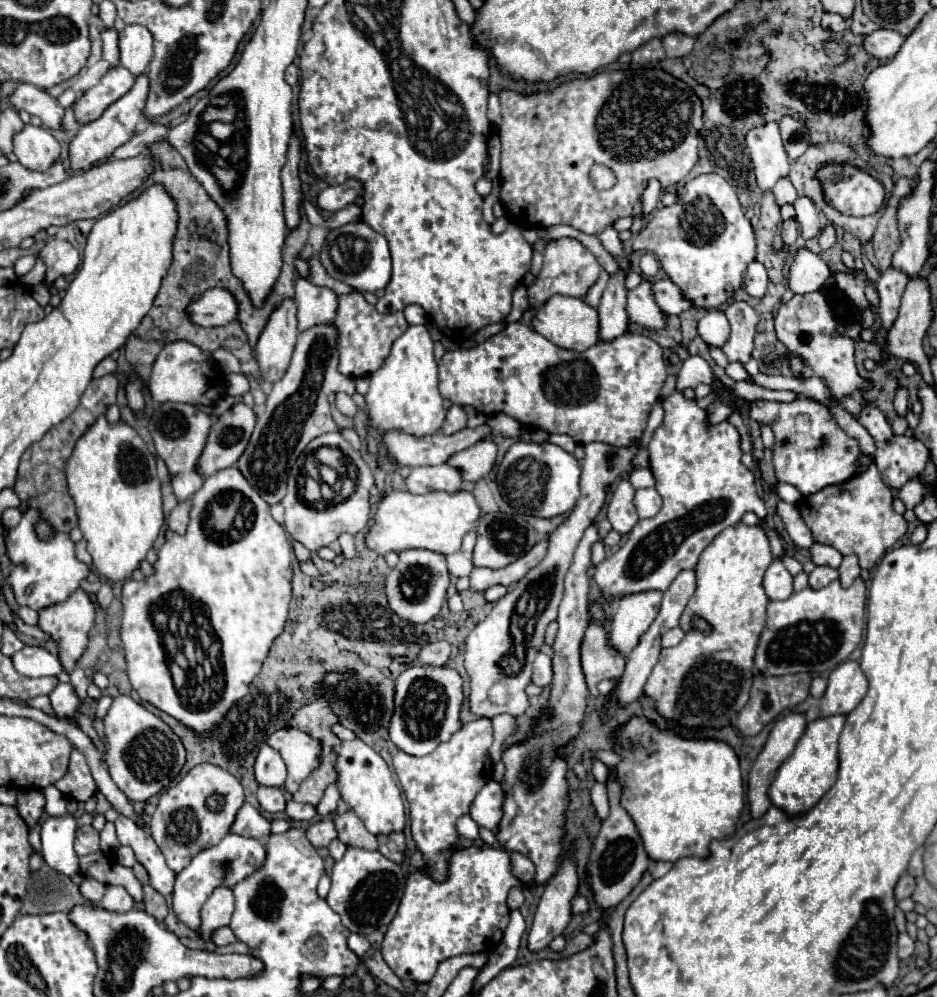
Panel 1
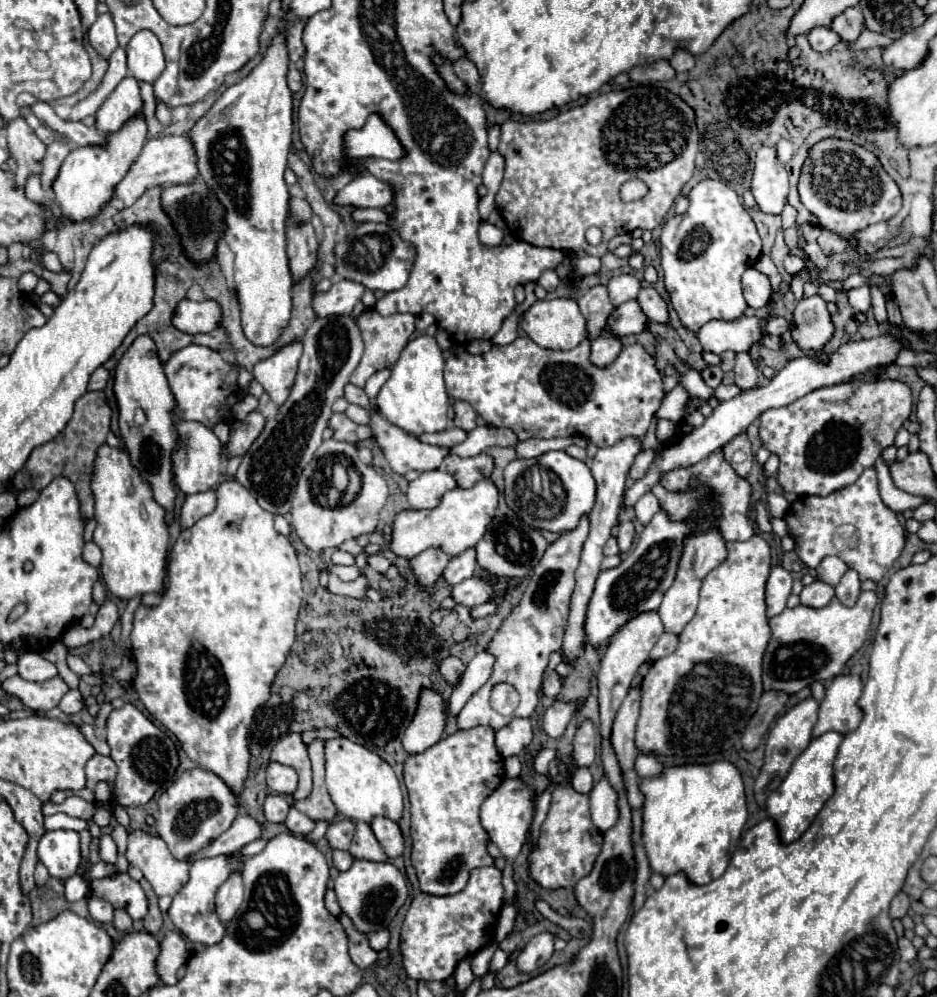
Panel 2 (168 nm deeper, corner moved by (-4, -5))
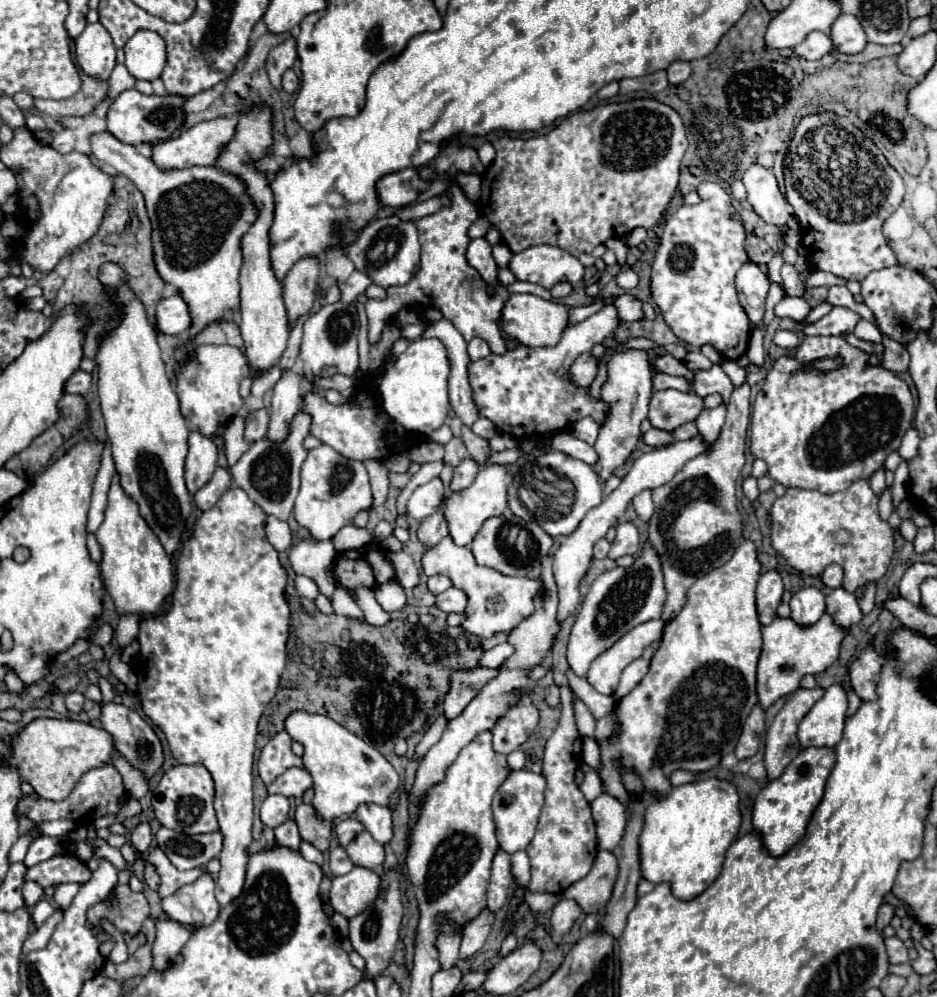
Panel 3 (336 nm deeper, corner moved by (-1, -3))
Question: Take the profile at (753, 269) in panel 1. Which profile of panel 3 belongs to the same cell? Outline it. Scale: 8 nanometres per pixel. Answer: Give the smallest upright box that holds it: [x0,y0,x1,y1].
[736,261,770,329]

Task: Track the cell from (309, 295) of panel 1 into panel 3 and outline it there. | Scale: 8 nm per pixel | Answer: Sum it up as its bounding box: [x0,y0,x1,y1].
[338,271,372,303]

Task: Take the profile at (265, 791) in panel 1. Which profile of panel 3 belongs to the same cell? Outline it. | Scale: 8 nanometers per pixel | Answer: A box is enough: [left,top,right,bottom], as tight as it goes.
[260,795,290,829]

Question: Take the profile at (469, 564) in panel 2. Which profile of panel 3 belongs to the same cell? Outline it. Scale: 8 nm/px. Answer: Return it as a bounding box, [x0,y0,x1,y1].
[428,575,450,595]

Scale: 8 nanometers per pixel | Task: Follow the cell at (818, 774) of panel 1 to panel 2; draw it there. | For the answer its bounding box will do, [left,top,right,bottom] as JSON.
[765,731,843,843]

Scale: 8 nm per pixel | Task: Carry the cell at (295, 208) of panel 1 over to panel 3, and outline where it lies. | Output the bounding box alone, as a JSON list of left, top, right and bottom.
[284,259,318,327]

